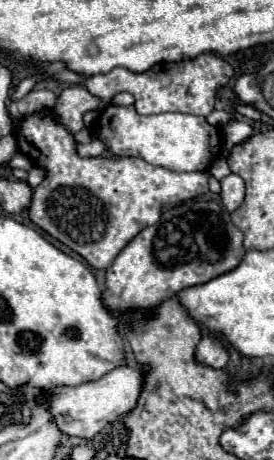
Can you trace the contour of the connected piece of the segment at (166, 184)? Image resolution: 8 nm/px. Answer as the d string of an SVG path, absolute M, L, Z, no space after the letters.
M50 110L24 118L16 138L22 154L48 172L46 180L34 188L28 210L30 220L84 256L94 268L108 268L142 228L160 218L164 204L176 206L208 192L204 172L178 174L152 166L142 158L80 158L74 136L54 122Z

